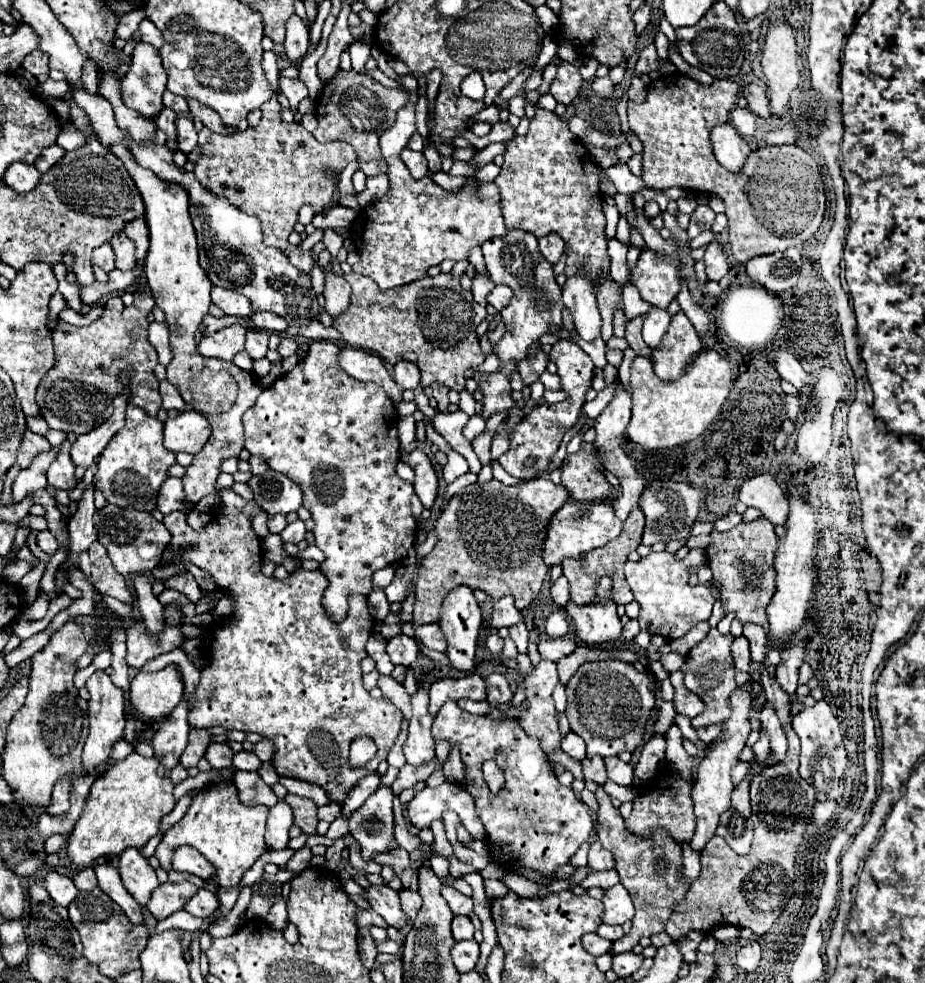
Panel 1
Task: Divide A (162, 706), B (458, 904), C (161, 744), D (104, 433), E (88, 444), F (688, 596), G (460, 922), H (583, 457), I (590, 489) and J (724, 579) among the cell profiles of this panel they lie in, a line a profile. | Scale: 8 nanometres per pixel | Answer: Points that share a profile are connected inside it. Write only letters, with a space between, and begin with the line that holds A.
A
B
C
D E
F
G
H I
J

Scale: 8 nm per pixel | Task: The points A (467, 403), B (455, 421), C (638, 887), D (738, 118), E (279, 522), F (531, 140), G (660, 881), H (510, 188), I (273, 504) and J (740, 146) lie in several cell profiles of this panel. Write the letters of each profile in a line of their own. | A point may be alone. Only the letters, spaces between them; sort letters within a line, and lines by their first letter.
A
B
C G
D
E
F H
I
J

